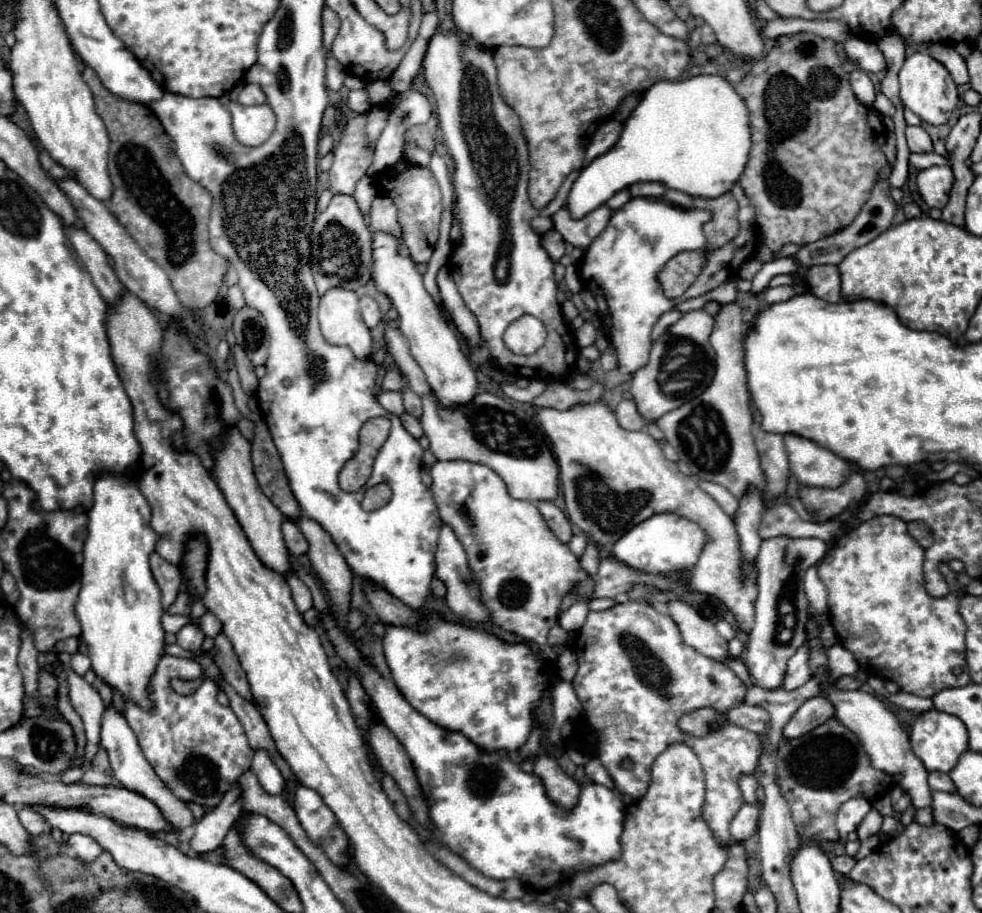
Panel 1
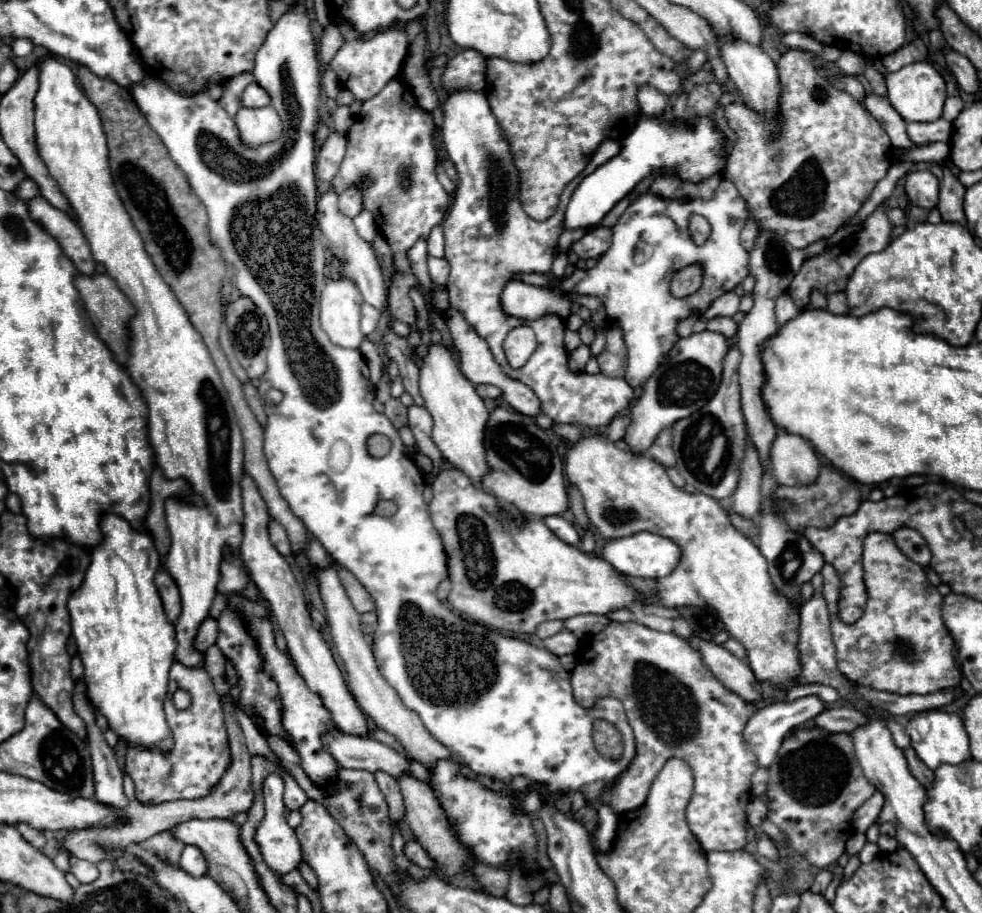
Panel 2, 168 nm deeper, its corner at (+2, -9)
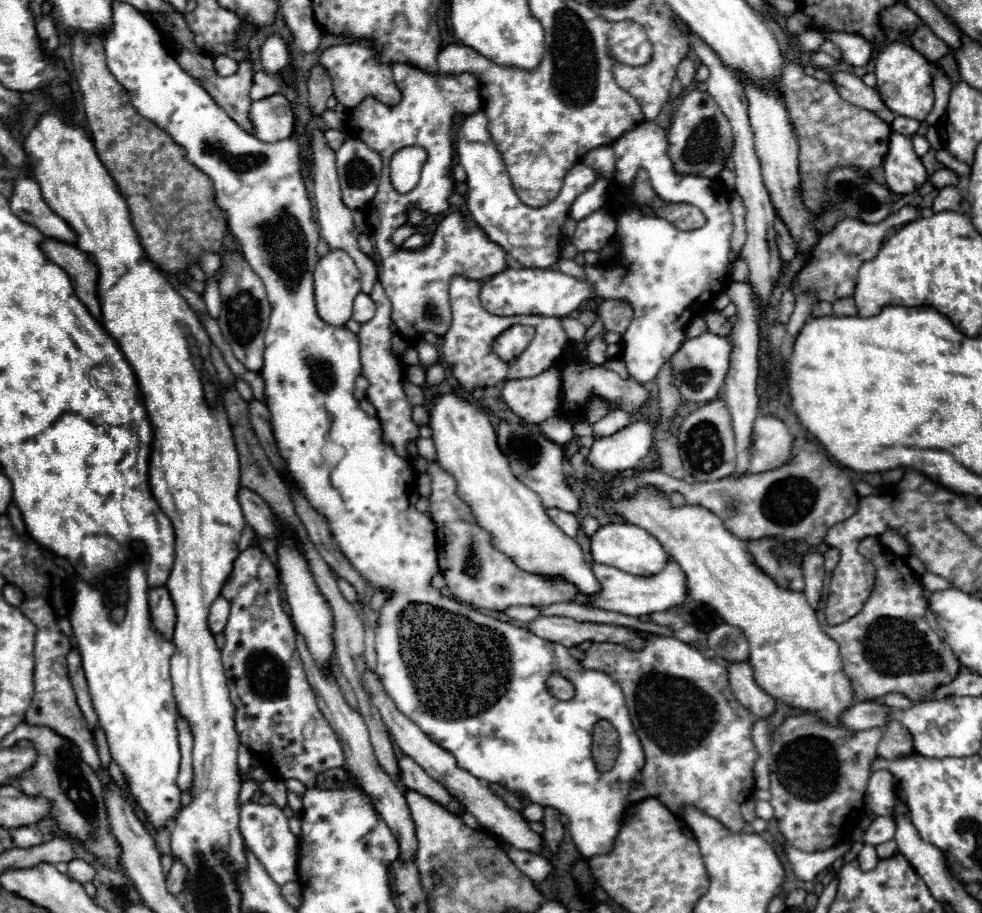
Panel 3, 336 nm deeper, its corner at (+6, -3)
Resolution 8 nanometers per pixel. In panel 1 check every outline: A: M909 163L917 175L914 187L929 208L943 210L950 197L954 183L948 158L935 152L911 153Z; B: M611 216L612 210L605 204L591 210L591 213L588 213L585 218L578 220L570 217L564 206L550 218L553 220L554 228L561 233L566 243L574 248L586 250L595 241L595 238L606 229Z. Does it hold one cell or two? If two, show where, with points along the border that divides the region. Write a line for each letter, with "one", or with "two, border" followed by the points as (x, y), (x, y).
A: two, border (947, 164), (935, 164), (915, 171)
B: one

